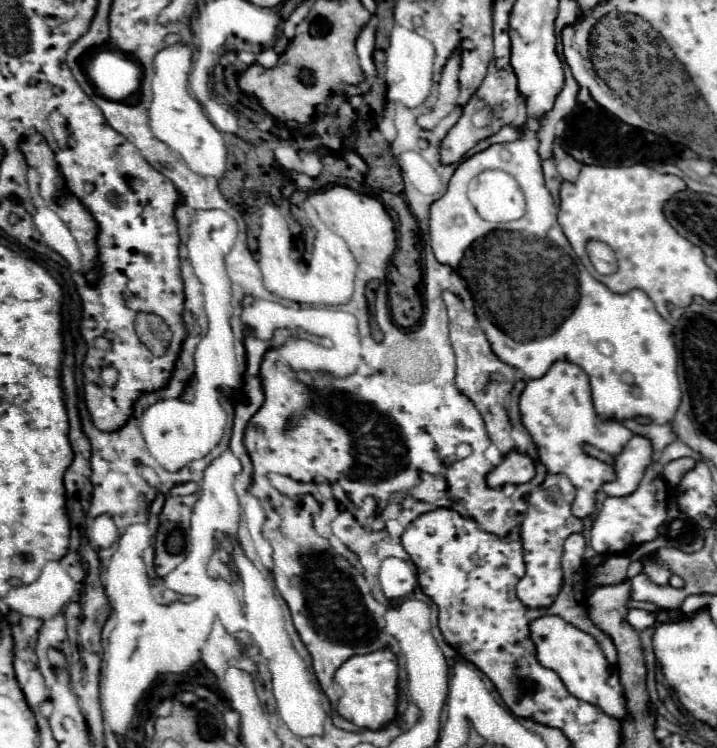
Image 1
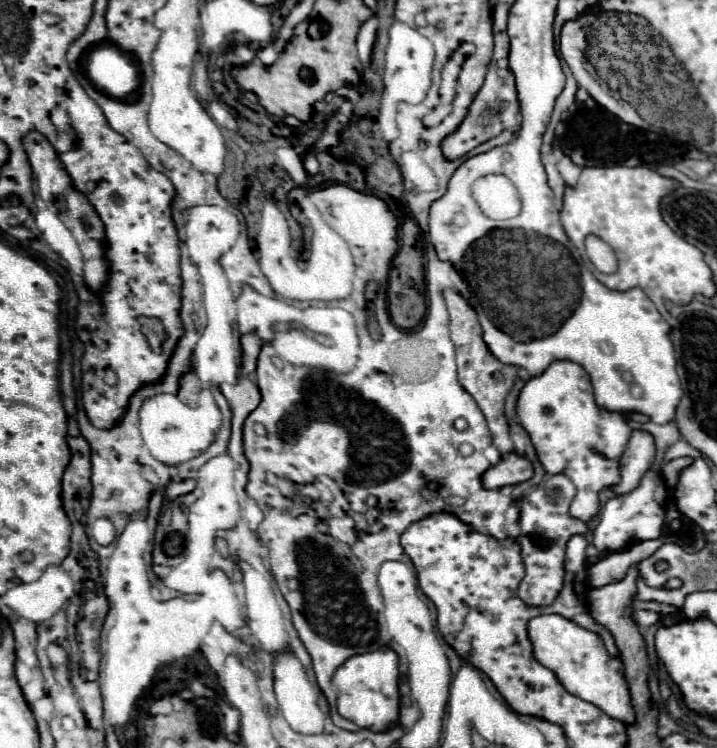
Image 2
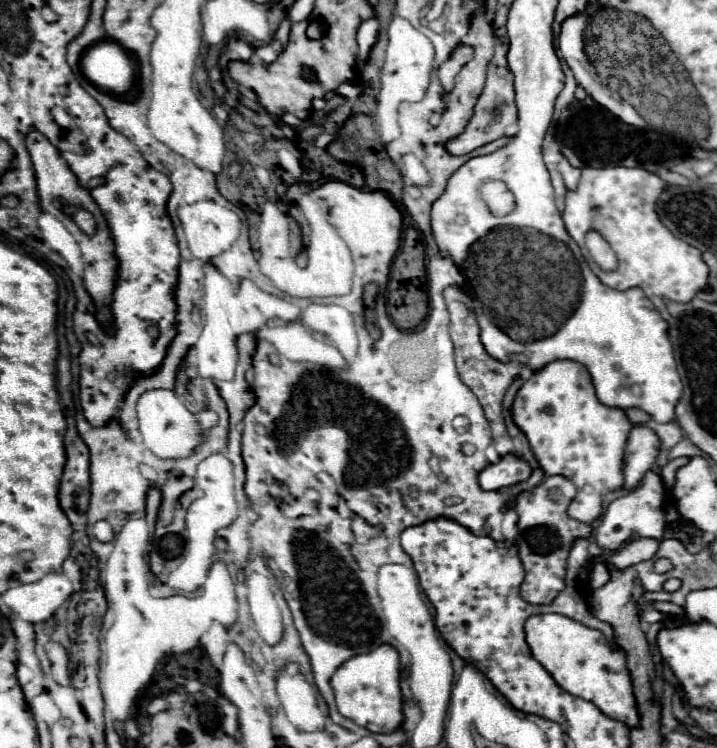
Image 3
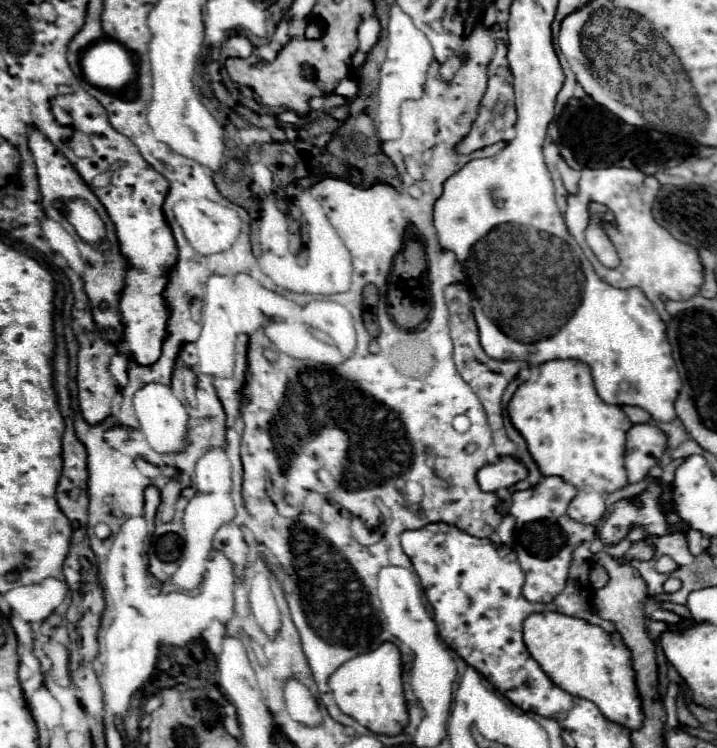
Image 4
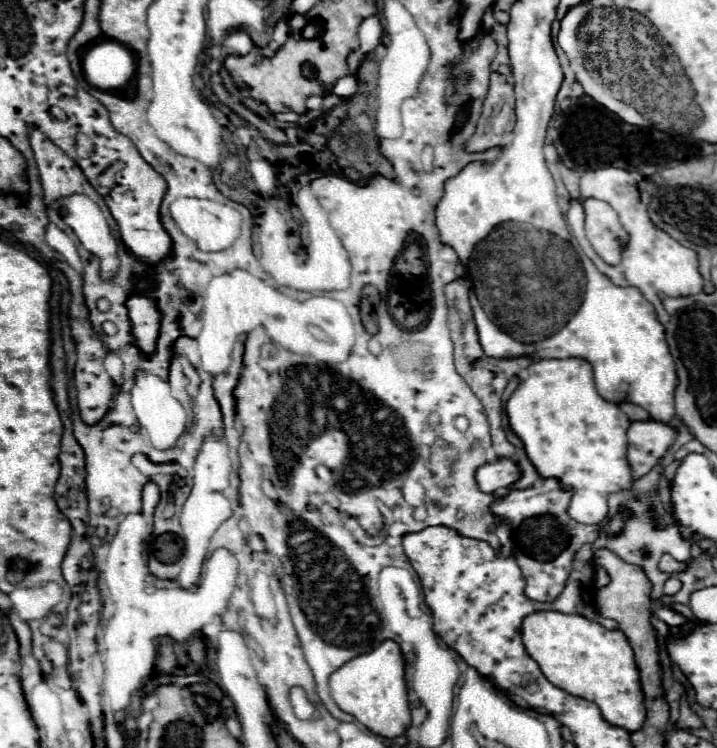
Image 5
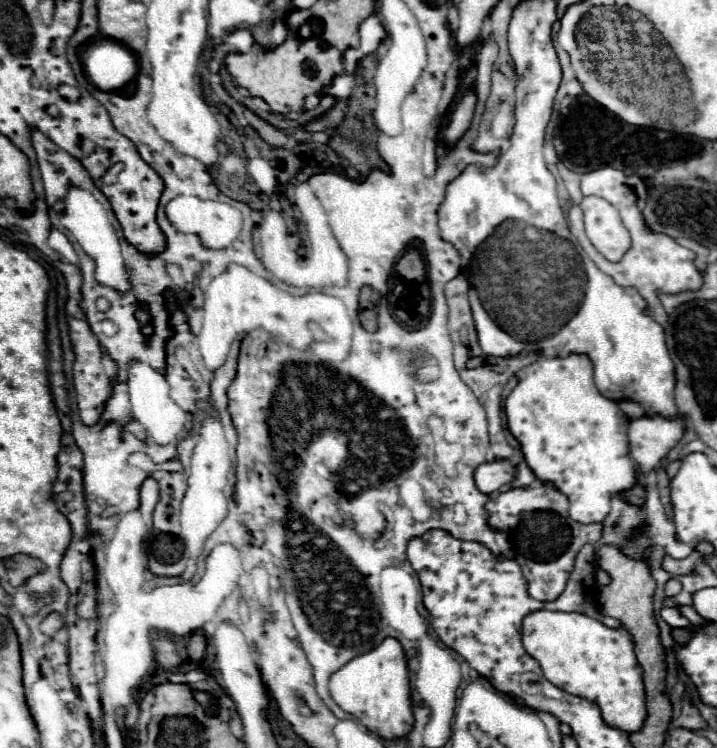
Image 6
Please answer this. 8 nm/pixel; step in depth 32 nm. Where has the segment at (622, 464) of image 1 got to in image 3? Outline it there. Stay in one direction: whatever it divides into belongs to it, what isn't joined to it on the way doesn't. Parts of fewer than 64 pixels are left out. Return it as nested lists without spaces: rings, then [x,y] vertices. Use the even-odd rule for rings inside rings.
[[[634,426],[628,436],[624,452],[624,488],[634,488],[642,482],[644,474],[654,468],[660,454],[660,438],[646,426]]]

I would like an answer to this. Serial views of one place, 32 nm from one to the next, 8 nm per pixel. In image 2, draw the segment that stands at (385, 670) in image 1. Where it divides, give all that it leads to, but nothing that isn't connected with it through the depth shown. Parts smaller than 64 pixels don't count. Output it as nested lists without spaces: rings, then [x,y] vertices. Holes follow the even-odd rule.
[[[382,646],[368,654],[348,658],[334,674],[332,684],[338,690],[338,712],[360,728],[386,732],[398,720],[400,690],[398,690],[398,654],[390,646]]]

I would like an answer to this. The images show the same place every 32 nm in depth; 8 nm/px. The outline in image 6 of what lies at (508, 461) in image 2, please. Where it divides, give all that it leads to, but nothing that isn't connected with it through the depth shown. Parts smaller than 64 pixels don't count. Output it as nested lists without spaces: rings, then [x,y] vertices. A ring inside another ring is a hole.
[[[494,460],[488,464],[480,464],[474,470],[474,480],[482,494],[492,494],[498,488],[502,488],[504,484],[512,482],[514,472],[516,470],[508,460]]]

